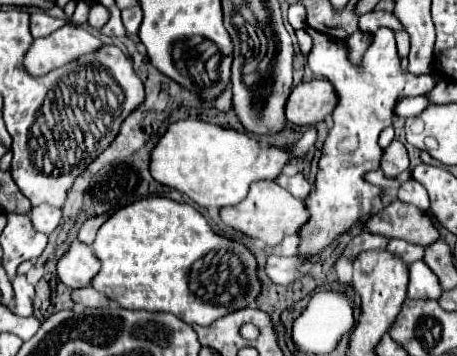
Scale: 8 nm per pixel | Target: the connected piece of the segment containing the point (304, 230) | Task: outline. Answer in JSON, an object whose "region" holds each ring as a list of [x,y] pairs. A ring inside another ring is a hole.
{"region":[[[307,27],[307,31],[313,35],[313,49],[307,57],[307,65],[315,75],[321,75],[333,83],[339,103],[333,111],[333,127],[327,135],[323,155],[319,159],[315,189],[305,199],[309,221],[299,229],[299,257],[315,257],[323,253],[325,247],[337,241],[359,219],[369,215],[373,211],[373,205],[381,201],[383,189],[365,181],[365,175],[369,171],[381,167],[383,149],[377,145],[377,137],[385,127],[393,123],[393,107],[399,97],[423,95],[435,85],[431,75],[413,77],[401,67],[395,47],[395,35],[389,27],[377,29],[373,43],[363,53],[359,65],[351,63],[349,47],[345,41],[315,33],[311,27]]]}

